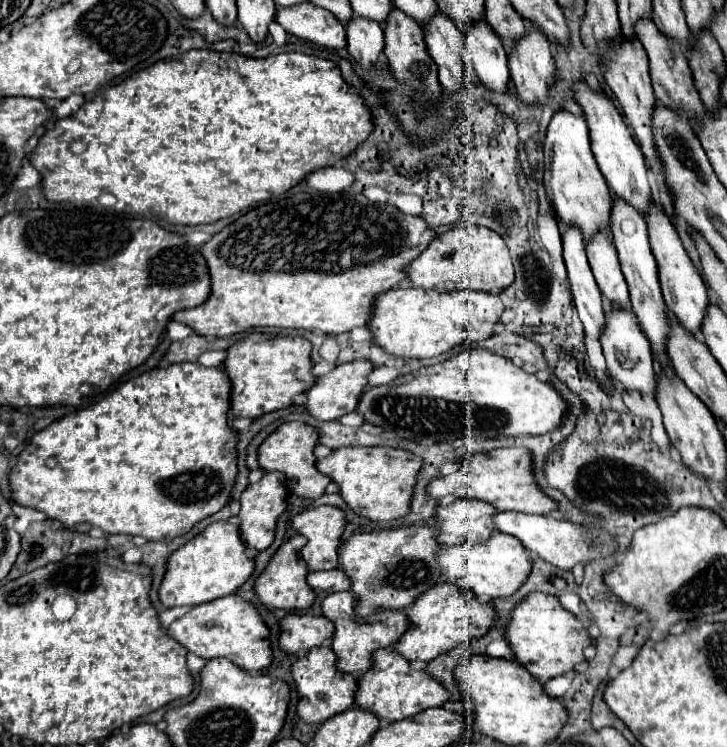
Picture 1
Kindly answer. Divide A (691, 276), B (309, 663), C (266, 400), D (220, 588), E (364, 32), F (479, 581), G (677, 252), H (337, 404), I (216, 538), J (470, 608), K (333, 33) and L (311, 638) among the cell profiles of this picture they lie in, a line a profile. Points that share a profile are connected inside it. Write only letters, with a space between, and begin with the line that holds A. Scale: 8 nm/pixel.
A G
B
C
D I
E
F
H
J
K
L

